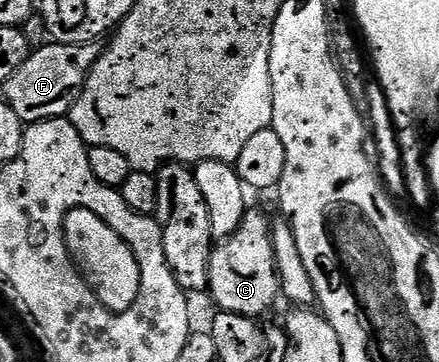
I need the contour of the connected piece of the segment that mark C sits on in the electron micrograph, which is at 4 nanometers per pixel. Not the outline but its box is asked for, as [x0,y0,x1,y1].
[209,209,280,317]

